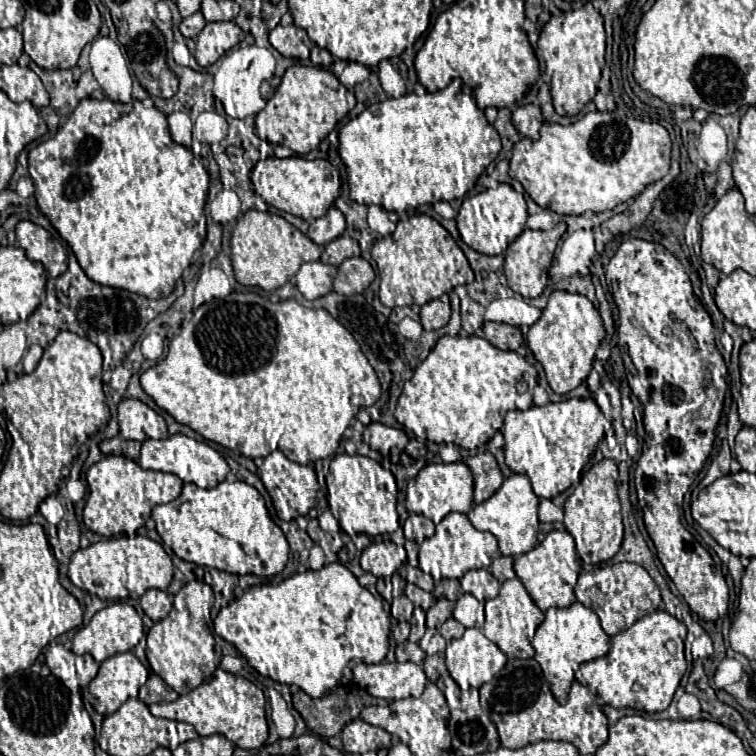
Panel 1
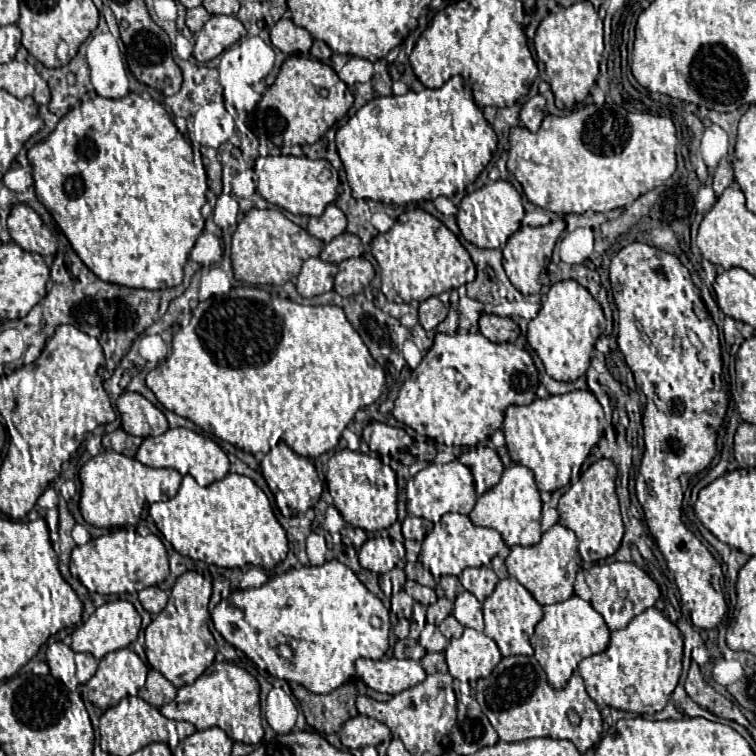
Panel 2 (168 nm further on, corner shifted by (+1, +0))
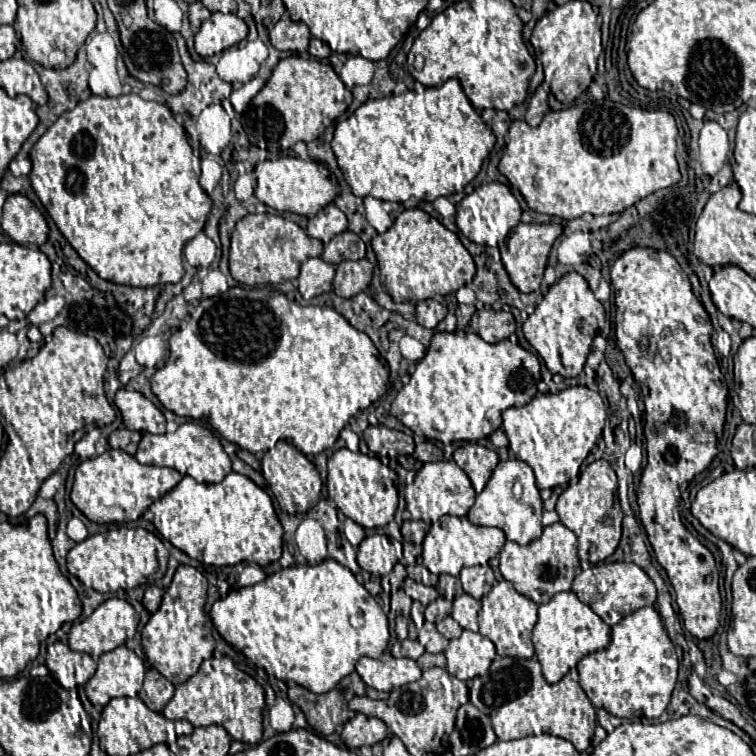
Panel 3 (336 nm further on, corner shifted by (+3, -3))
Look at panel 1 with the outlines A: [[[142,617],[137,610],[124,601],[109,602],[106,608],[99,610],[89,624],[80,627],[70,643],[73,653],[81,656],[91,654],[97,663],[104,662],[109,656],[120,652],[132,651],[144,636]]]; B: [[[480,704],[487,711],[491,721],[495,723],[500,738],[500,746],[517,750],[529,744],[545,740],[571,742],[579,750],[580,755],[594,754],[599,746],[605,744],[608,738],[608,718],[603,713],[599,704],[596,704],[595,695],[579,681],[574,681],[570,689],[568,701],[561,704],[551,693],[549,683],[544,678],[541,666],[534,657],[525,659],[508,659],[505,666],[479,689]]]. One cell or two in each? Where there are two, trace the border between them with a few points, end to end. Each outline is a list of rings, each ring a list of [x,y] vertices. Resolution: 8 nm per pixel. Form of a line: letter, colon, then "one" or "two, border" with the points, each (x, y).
A: one
B: one

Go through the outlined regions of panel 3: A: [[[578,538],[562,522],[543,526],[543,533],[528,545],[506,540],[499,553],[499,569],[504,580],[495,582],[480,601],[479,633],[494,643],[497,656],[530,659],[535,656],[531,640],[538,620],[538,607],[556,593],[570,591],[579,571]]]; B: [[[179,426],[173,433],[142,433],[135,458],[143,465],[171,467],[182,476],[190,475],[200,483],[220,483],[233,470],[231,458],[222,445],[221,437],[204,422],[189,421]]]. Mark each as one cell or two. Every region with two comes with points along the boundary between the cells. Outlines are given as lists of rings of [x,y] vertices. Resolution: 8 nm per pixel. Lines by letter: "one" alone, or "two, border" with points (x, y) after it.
A: two, border (504, 580), (507, 580), (519, 592), (531, 598), (538, 606)
B: one

